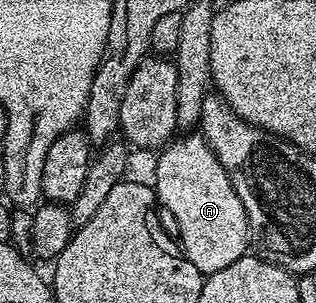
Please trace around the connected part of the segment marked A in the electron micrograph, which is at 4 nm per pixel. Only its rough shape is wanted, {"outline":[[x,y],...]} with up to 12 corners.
{"outline":[[203,134],[159,151],[154,194],[207,276],[249,253],[246,208]]}

